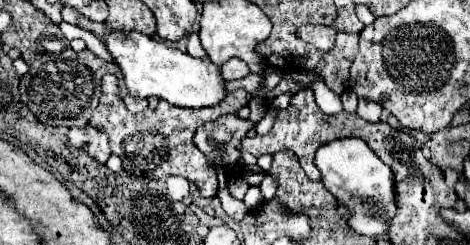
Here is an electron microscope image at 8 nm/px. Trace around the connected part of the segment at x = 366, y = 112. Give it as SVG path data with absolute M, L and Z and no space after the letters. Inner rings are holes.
M360 100L360 102L358 102L356 114L358 114L360 118L368 120L368 122L378 122L378 120L380 120L380 112L382 112L382 108L380 108L376 102L372 102L372 100Z

